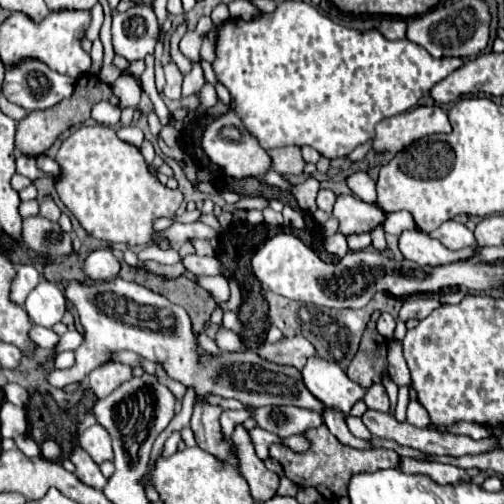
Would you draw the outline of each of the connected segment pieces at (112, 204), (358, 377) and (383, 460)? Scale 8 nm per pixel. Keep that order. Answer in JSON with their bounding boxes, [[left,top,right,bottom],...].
[[57,123,217,249],[347,313,387,389],[269,423,399,501]]

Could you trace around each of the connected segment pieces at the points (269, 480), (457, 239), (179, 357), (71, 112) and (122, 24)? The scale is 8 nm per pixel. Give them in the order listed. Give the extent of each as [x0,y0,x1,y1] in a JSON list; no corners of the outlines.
[[231,425,279,503],[429,221,477,251],[49,277,327,449],[15,73,115,157],[113,5,159,59]]

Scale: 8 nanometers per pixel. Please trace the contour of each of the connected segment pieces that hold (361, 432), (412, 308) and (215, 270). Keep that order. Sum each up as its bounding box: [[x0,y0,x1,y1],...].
[[345,415,371,439],[399,295,441,321],[183,255,221,275]]

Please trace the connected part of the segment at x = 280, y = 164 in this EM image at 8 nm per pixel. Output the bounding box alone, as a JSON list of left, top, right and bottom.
[271,147,305,175]

